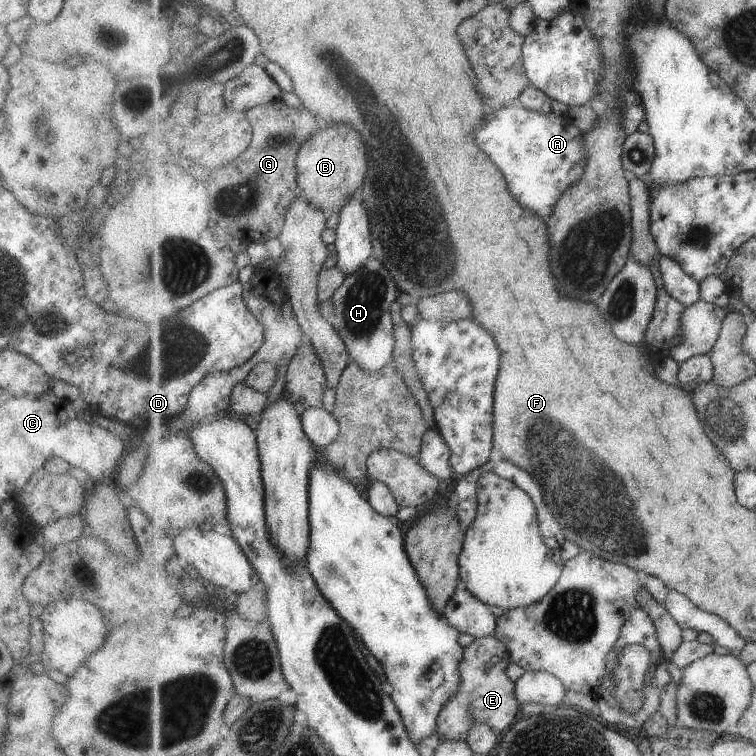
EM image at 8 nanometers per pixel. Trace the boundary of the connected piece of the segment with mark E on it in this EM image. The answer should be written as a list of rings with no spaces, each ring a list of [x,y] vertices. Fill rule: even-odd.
[[[496,636],[476,639],[466,648],[460,665],[463,683],[459,695],[443,708],[438,719],[439,741],[468,741],[471,730],[480,723],[487,724],[497,735],[516,724],[521,718],[521,702],[516,696],[516,684],[505,672],[511,662],[510,651]]]

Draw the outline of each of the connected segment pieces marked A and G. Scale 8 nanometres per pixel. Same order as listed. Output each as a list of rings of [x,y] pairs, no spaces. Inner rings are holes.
[[[520,103],[511,104],[503,109],[487,114],[487,120],[479,124],[479,146],[499,164],[501,172],[507,176],[507,182],[511,184],[511,192],[515,192],[515,198],[525,206],[537,212],[539,216],[551,216],[553,206],[559,202],[559,198],[574,186],[585,174],[587,158],[585,141],[582,140],[584,132],[581,132],[569,115],[543,113],[526,108]]]
[[[283,99],[260,105],[247,112],[253,124],[253,144],[229,167],[211,168],[205,184],[210,193],[209,228],[224,240],[239,238],[246,244],[279,239],[286,224],[286,213],[299,197],[298,155],[321,126],[307,108],[293,109]]]

